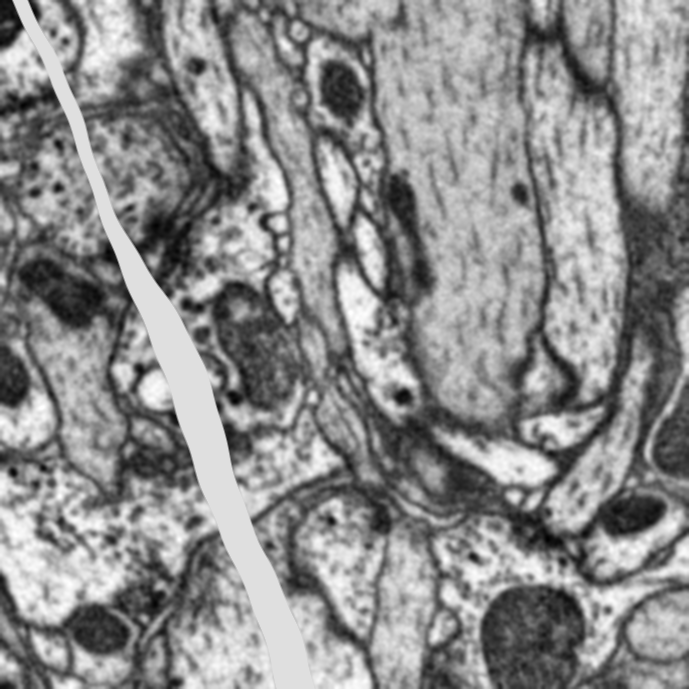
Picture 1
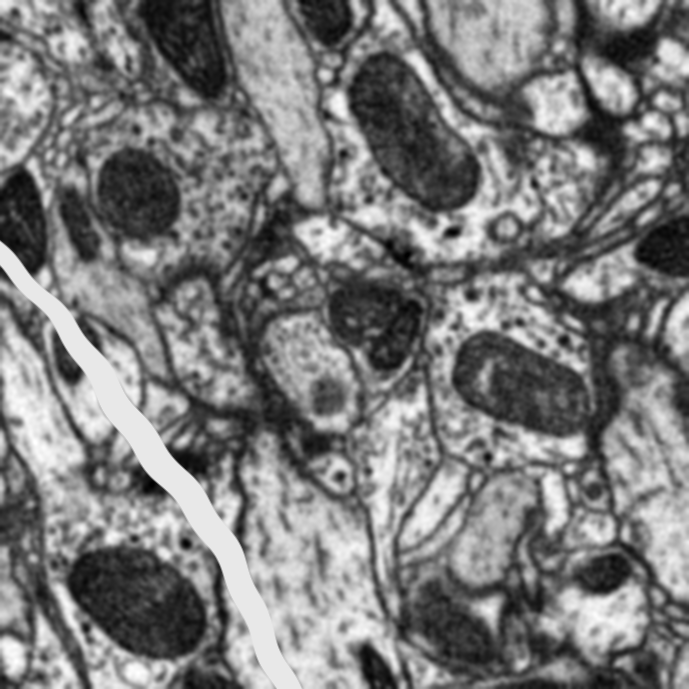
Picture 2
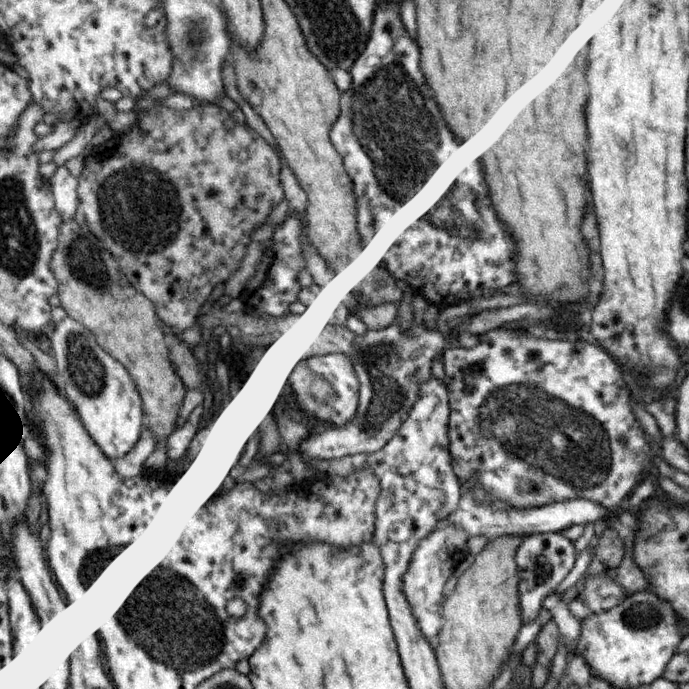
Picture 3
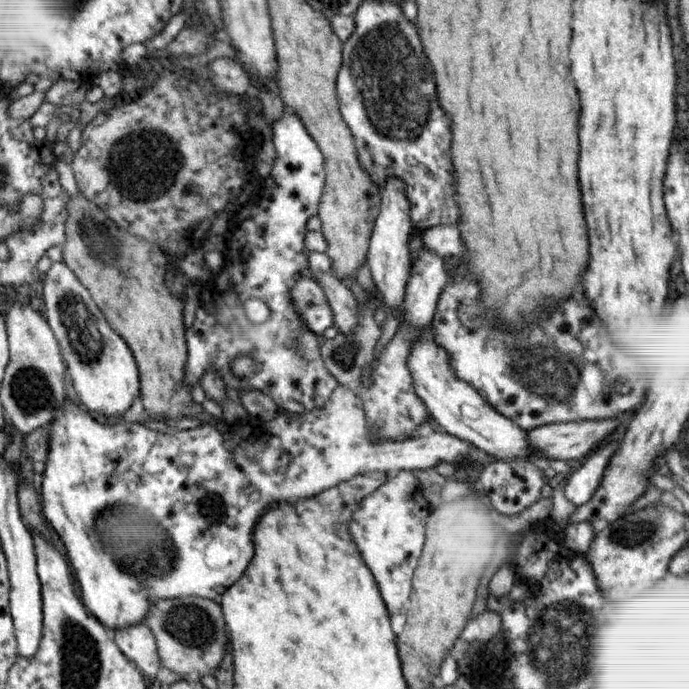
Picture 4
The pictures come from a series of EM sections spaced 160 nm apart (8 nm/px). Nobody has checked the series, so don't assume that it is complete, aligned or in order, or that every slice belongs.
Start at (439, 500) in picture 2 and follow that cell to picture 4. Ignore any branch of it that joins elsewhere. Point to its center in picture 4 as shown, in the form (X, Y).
(389, 526)

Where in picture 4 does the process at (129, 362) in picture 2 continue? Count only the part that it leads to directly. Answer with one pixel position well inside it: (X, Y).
(107, 378)

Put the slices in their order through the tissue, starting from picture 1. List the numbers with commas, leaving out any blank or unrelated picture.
1, 4, 3, 2

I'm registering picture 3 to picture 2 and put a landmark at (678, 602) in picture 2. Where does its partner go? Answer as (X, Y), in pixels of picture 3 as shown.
(685, 660)

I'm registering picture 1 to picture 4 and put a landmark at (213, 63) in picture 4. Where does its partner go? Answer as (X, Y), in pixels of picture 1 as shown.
(162, 74)

